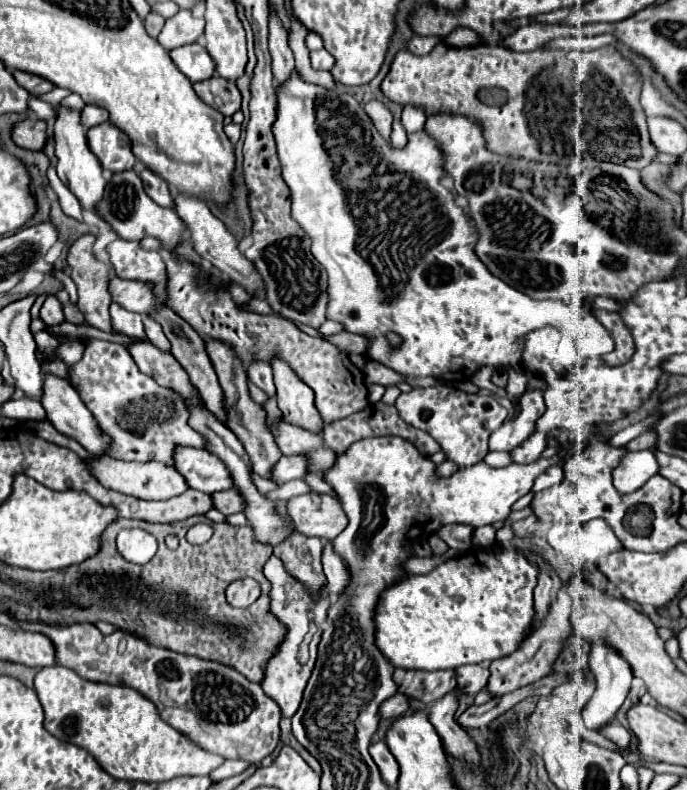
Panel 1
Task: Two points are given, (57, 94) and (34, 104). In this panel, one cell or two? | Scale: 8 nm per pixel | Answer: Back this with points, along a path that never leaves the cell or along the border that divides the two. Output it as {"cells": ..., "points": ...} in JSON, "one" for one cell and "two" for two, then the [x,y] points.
{"cells":"two","points":[[38,97],[39,99],[47,103],[56,105],[57,107]]}

